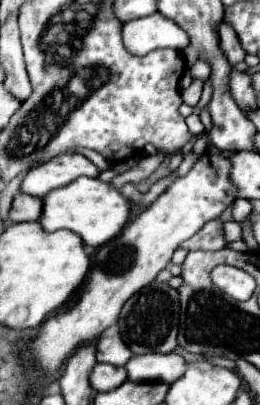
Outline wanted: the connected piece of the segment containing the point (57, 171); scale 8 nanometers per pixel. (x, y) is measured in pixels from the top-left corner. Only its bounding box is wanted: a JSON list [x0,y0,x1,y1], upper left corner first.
[22,152,100,198]

